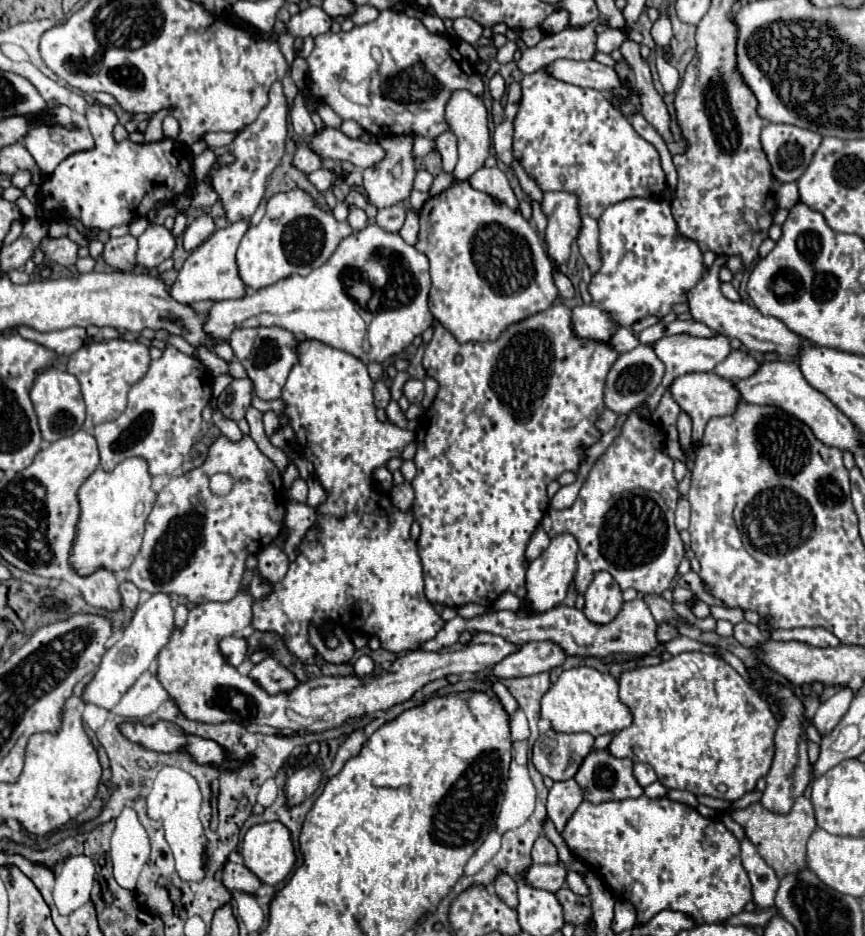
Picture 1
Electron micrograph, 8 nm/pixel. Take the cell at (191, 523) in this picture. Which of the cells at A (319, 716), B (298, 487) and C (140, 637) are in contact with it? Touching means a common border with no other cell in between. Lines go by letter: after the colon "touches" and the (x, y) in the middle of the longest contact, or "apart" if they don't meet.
A: touches (219, 601)
B: touches (287, 495)
C: touches (162, 592)

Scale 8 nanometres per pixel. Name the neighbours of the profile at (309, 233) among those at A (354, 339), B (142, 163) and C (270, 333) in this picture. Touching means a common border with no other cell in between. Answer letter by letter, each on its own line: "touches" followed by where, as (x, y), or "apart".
A: touches (300, 274)
B: apart
C: apart

